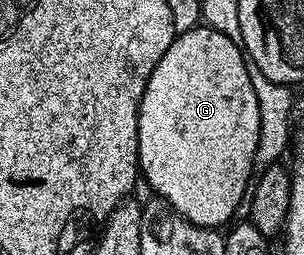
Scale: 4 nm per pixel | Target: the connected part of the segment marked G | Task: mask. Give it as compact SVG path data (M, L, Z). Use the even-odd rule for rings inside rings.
M200 23L191 30L180 32L176 36L175 42L169 47L169 51L165 51L165 55L161 55L161 63L157 63L145 89L142 103L139 105L139 171L142 180L144 182L147 180L148 187L155 192L152 194L156 198L166 201L179 216L193 222L194 225L203 225L207 229L219 229L234 218L237 207L244 204L249 193L249 186L253 181L258 133L261 131L261 113L258 111L257 95L253 83L250 82L247 70L248 62L240 42L227 38L221 31L212 29L209 24Z

